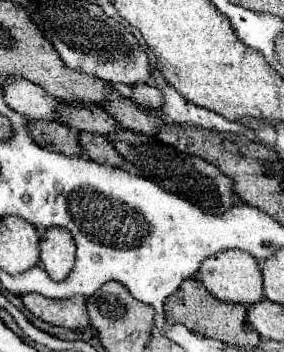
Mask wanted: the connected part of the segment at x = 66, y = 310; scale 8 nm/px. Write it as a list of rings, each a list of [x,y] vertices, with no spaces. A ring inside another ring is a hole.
[[[25,293],[23,305],[41,321],[65,329],[81,329],[89,325],[85,309],[85,297],[75,295],[71,299],[49,299],[39,293]]]

